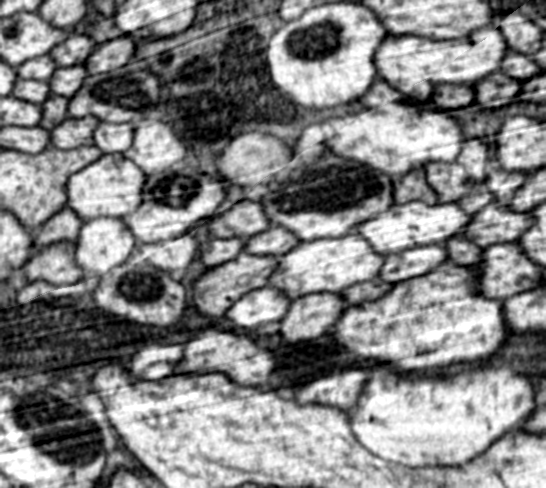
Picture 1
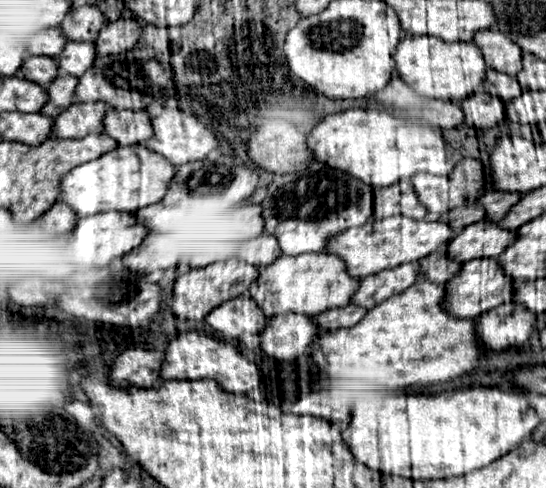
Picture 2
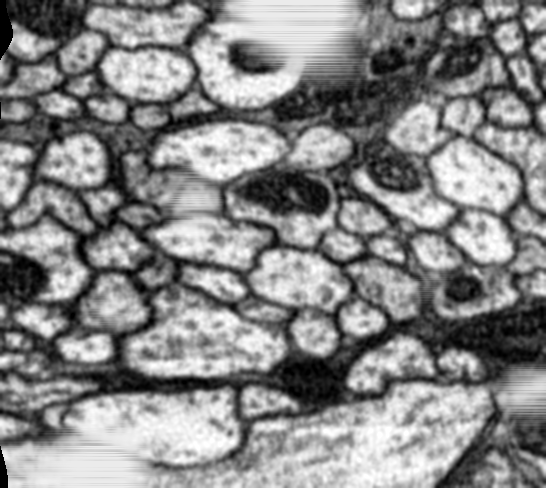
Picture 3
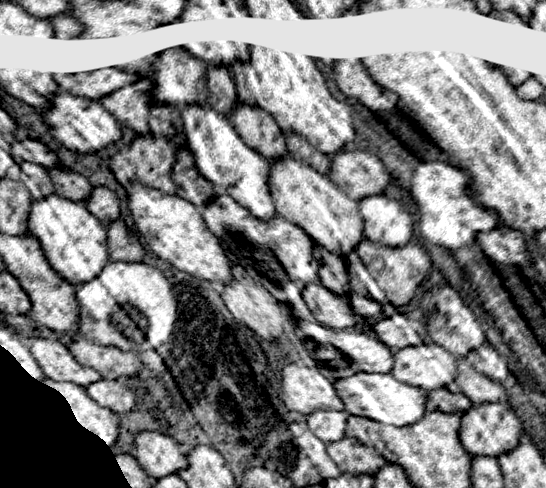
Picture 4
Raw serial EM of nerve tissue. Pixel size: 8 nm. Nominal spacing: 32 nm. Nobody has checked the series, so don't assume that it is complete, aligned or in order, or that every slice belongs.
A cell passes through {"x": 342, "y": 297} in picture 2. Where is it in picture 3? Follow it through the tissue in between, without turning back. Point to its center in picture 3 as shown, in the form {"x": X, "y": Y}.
{"x": 287, "y": 277}

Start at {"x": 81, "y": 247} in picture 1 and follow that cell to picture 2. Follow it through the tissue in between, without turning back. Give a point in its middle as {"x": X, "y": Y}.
{"x": 98, "y": 240}

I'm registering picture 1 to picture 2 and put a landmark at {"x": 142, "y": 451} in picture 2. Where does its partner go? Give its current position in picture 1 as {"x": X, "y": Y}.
{"x": 140, "y": 443}

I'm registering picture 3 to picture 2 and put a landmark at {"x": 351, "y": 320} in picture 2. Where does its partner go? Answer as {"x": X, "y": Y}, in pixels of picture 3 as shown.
{"x": 245, "y": 313}

